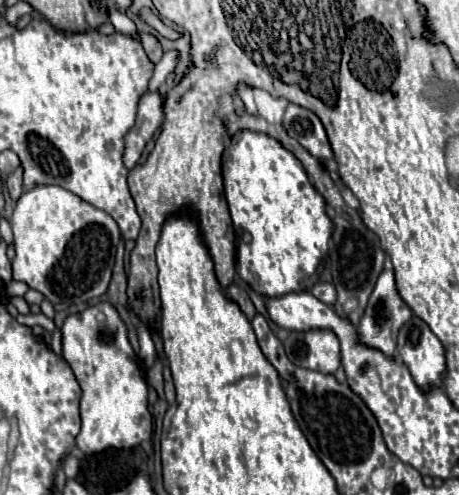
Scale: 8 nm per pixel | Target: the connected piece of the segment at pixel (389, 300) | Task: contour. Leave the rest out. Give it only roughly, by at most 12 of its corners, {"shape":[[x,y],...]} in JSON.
{"shape":[[391,268],[375,284],[359,322],[361,342],[395,356],[411,308]]}

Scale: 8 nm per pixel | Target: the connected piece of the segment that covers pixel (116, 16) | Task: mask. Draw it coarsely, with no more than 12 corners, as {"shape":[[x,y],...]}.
{"shape":[[111,10],[109,20],[117,32],[137,36],[137,28],[129,16]]}

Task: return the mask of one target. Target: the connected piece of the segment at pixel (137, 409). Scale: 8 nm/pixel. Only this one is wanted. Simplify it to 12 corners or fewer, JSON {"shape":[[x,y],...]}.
{"shape":[[111,302],[71,314],[61,356],[81,386],[85,454],[135,448],[153,418]]}

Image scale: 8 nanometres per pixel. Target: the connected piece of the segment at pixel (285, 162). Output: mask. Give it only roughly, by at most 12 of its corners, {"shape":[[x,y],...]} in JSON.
{"shape":[[243,130],[223,154],[239,278],[311,290],[333,222],[301,162]]}

